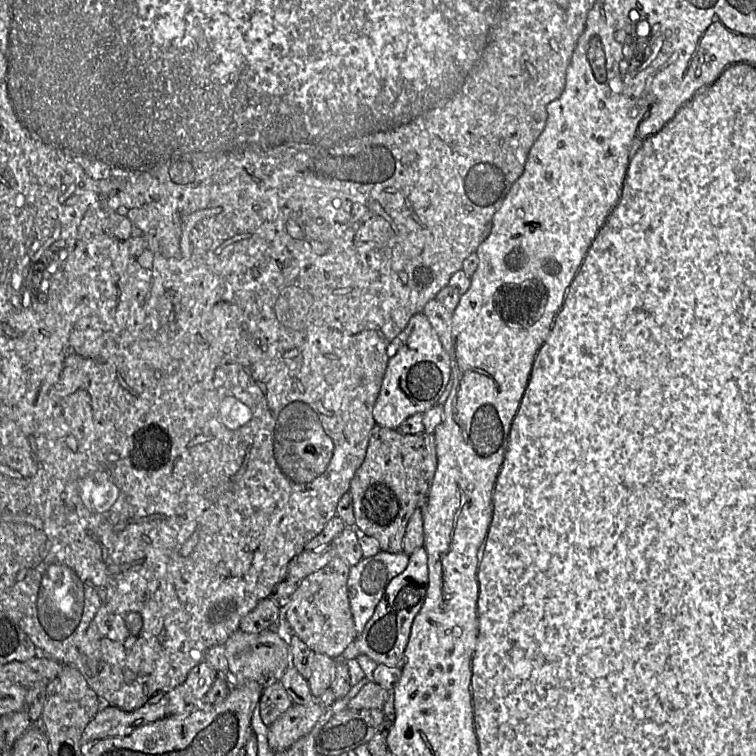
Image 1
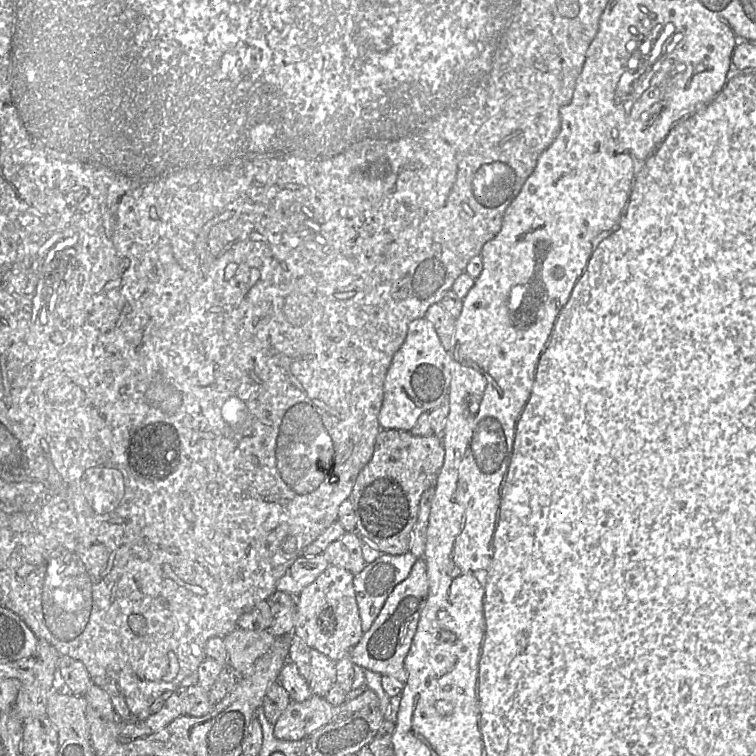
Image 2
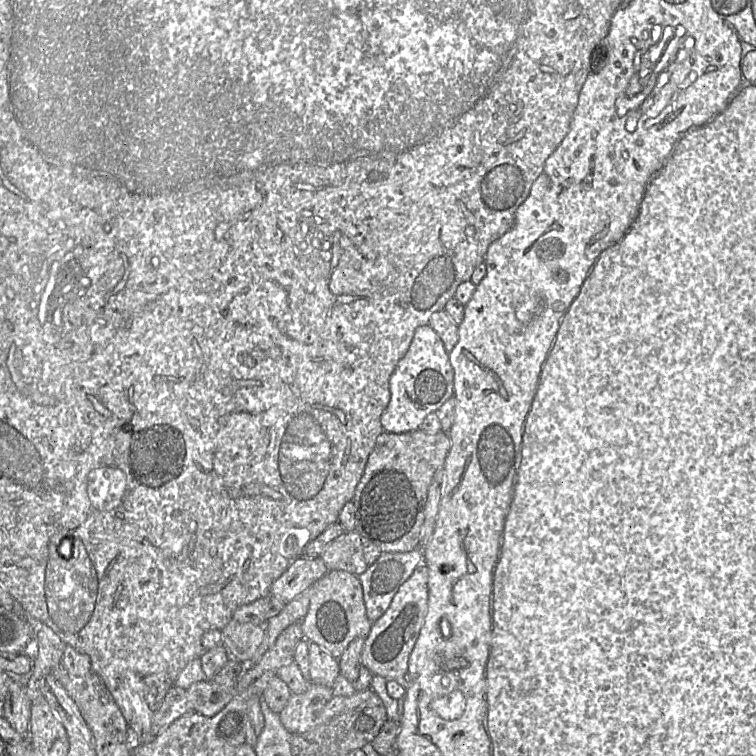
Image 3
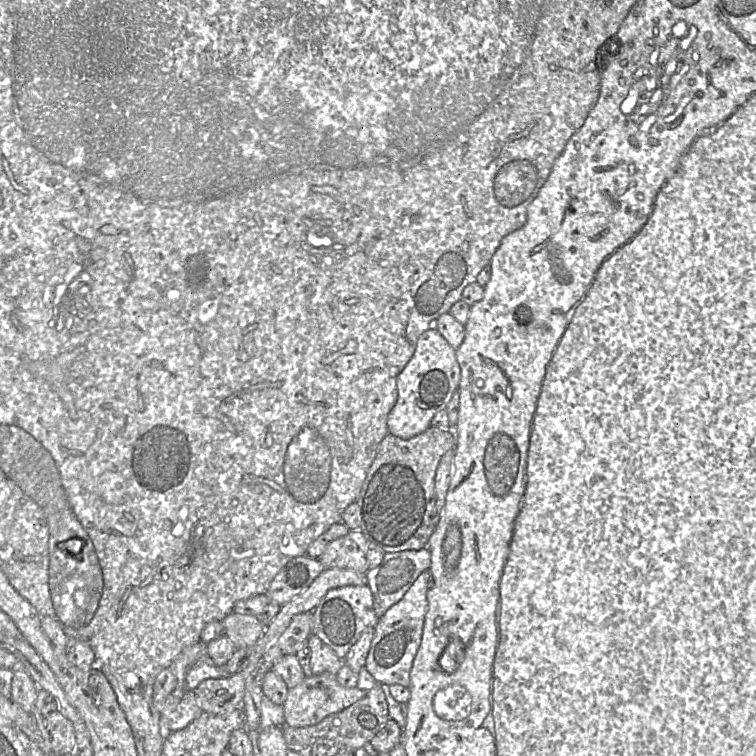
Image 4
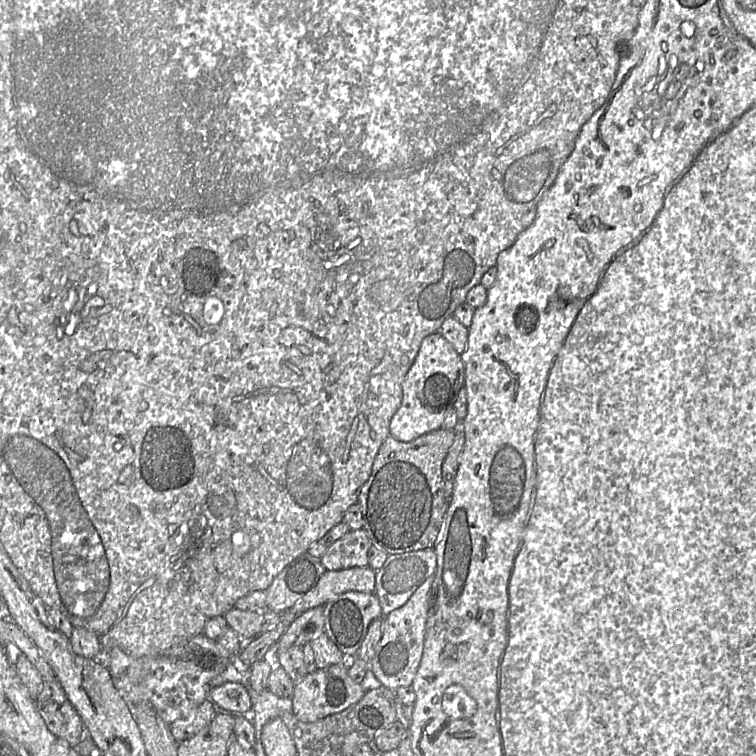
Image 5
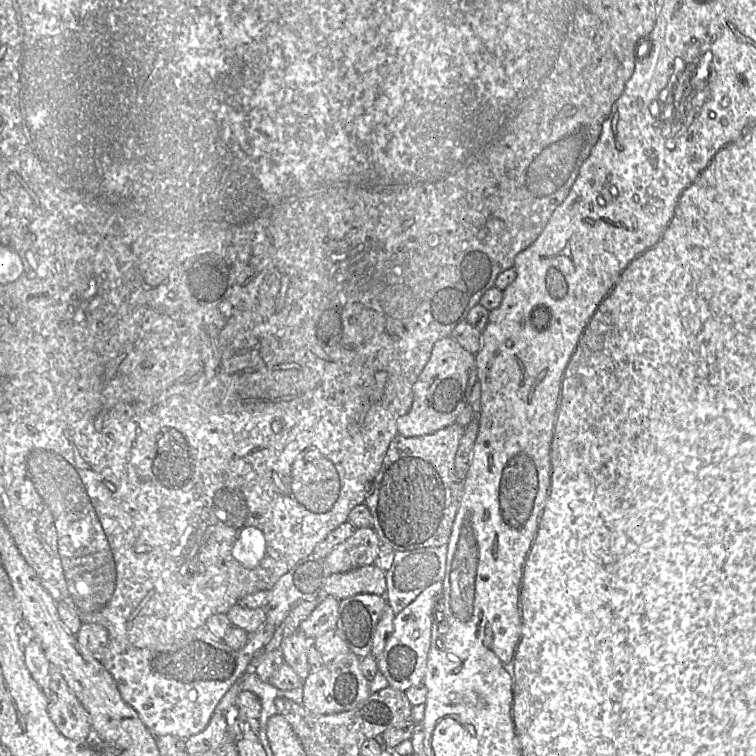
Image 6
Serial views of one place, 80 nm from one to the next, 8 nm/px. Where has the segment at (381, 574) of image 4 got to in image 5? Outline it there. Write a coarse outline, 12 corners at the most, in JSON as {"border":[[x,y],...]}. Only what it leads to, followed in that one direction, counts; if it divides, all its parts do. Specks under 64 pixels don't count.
{"border":[[434,548],[389,555],[376,571],[381,617],[435,576]]}

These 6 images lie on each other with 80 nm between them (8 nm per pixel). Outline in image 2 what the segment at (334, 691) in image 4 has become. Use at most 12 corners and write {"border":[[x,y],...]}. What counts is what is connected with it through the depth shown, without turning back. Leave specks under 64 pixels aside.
{"border":[[370,688],[340,705],[313,694],[274,724],[280,740],[308,737],[338,715],[379,706]]}

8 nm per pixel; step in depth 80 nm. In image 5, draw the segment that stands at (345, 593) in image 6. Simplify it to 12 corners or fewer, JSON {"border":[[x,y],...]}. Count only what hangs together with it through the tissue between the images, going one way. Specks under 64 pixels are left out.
{"border":[[369,566],[326,570],[289,612],[300,615],[349,591],[374,593]]}

